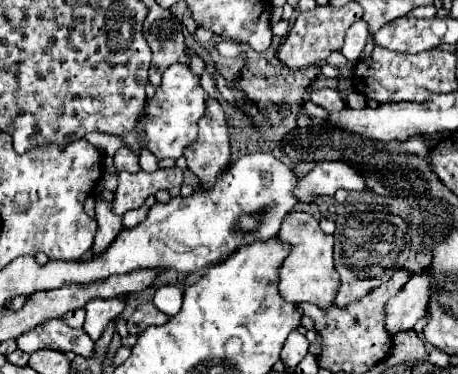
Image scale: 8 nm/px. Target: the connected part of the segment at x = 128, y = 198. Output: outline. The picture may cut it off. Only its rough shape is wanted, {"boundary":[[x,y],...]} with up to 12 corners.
{"boundary":[[183,170],[121,172],[113,212],[143,206],[157,190],[181,186]]}

